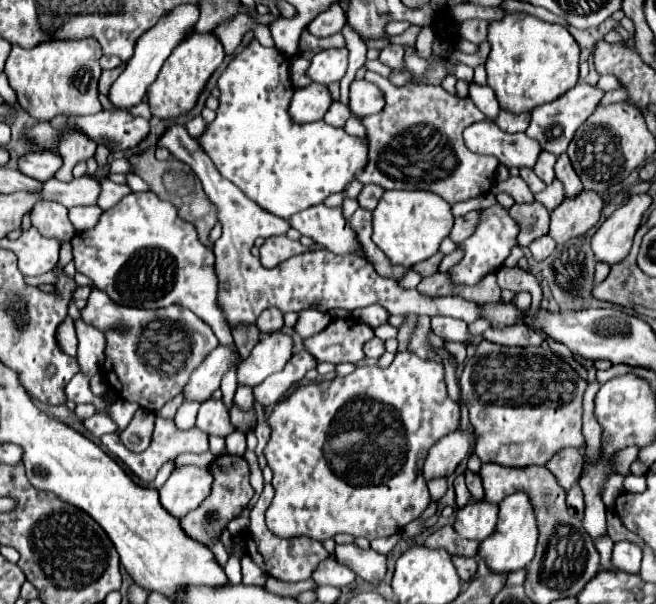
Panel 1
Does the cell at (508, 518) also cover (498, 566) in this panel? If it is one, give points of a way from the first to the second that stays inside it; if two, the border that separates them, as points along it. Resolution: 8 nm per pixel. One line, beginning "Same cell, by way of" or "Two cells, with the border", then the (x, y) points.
Same cell, by way of (507, 541)

